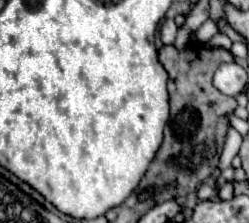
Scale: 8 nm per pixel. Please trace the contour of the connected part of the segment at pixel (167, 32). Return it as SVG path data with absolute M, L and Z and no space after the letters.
M164 19L162 27L160 27L160 39L162 39L162 43L164 45L172 45L174 39L176 39L176 31L178 31L178 27L176 27L174 19Z

